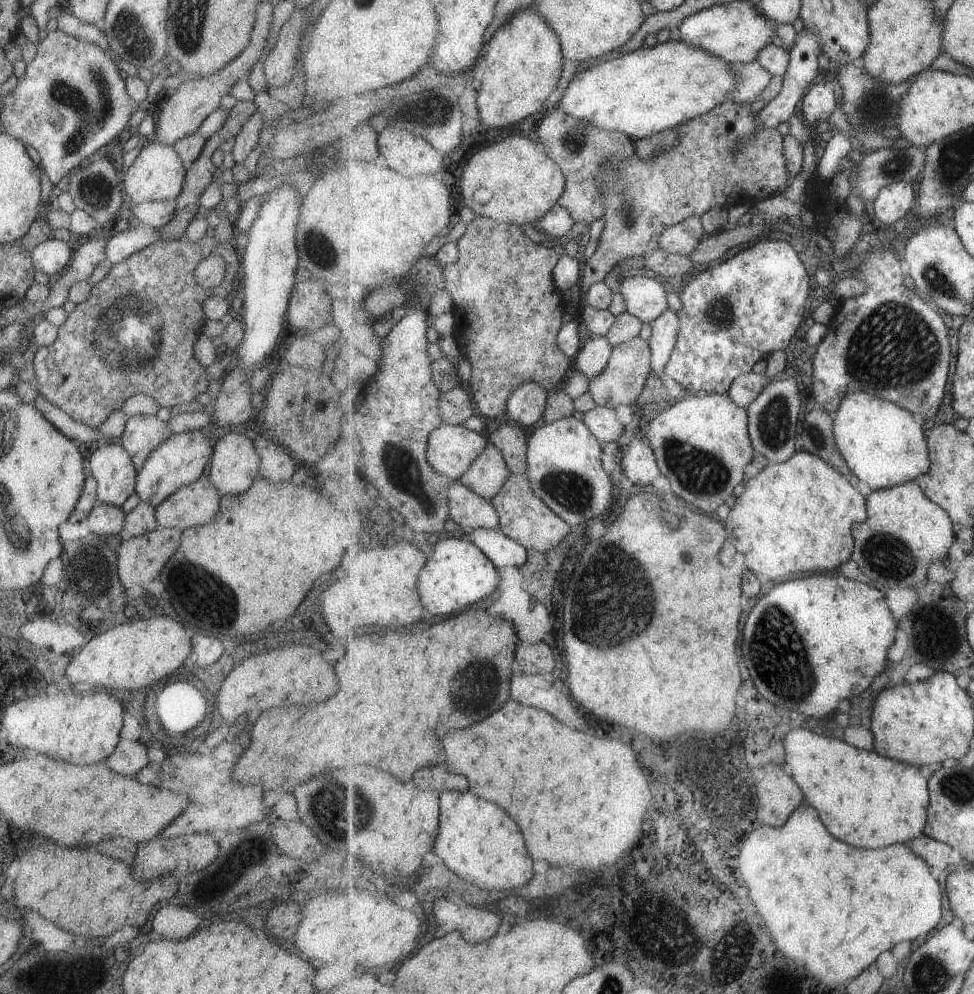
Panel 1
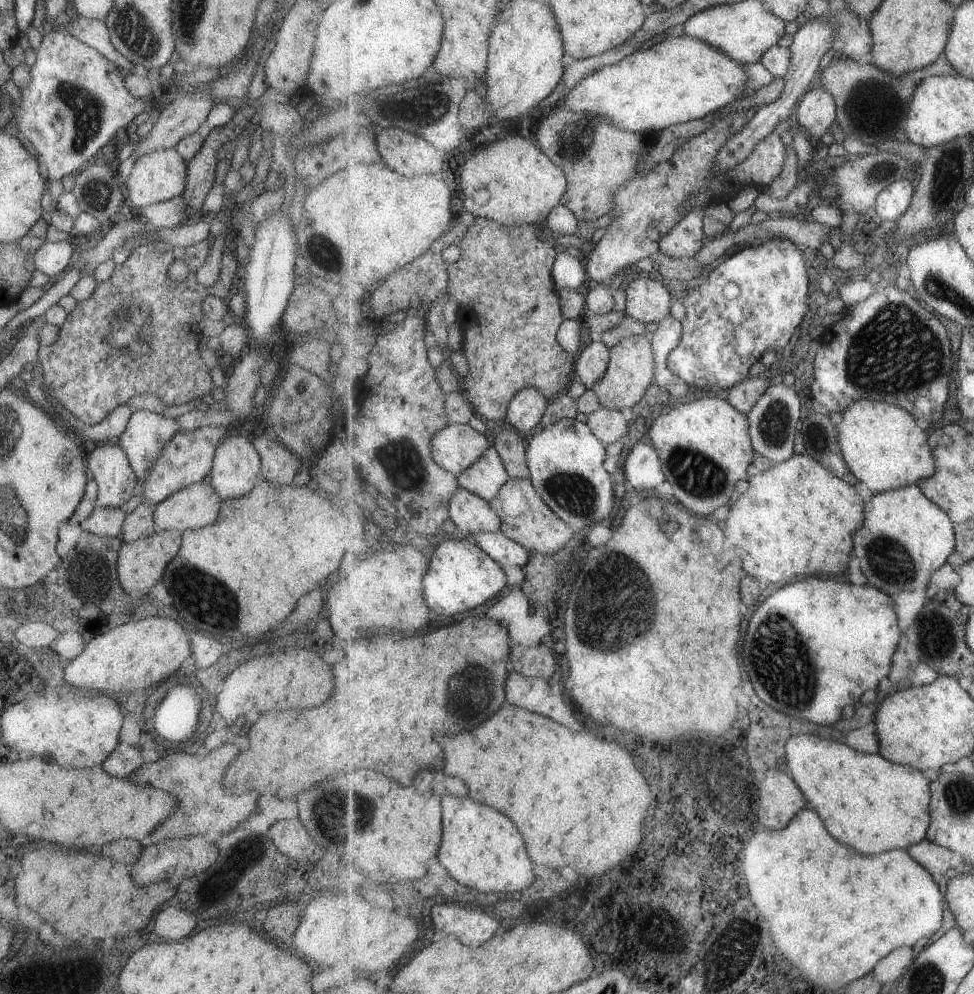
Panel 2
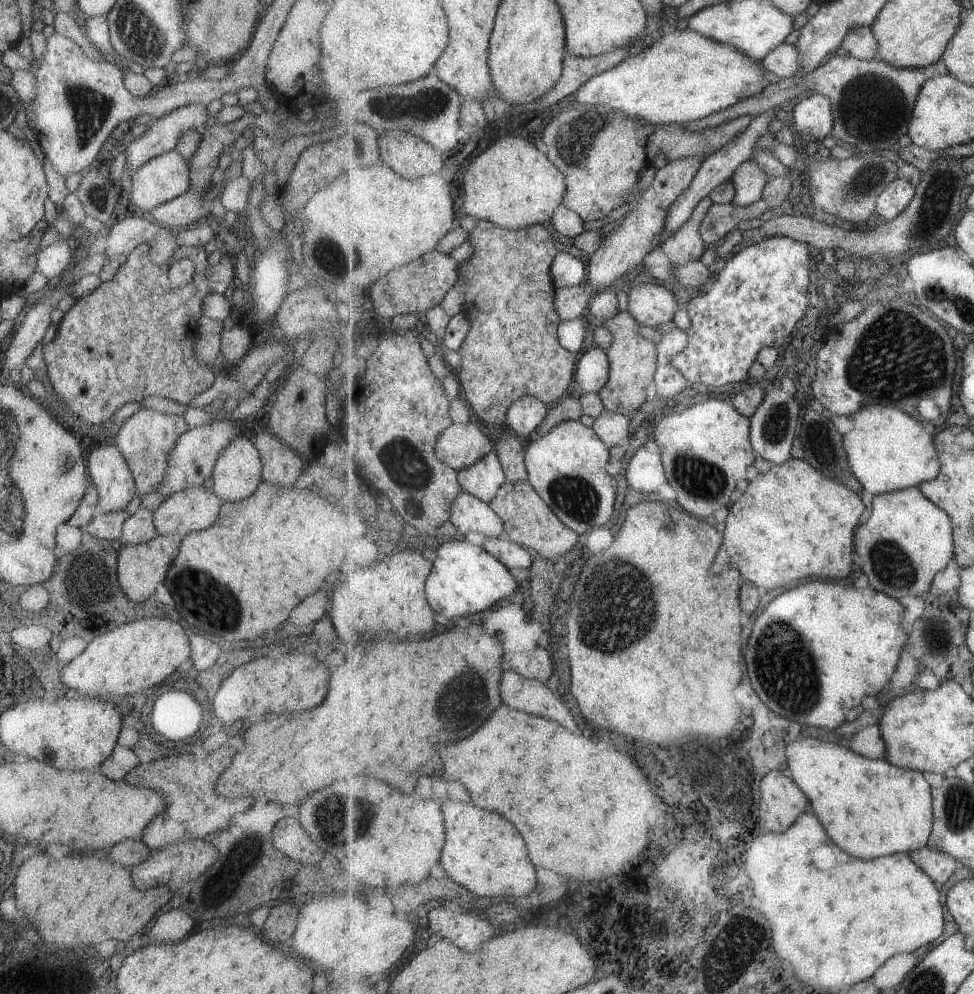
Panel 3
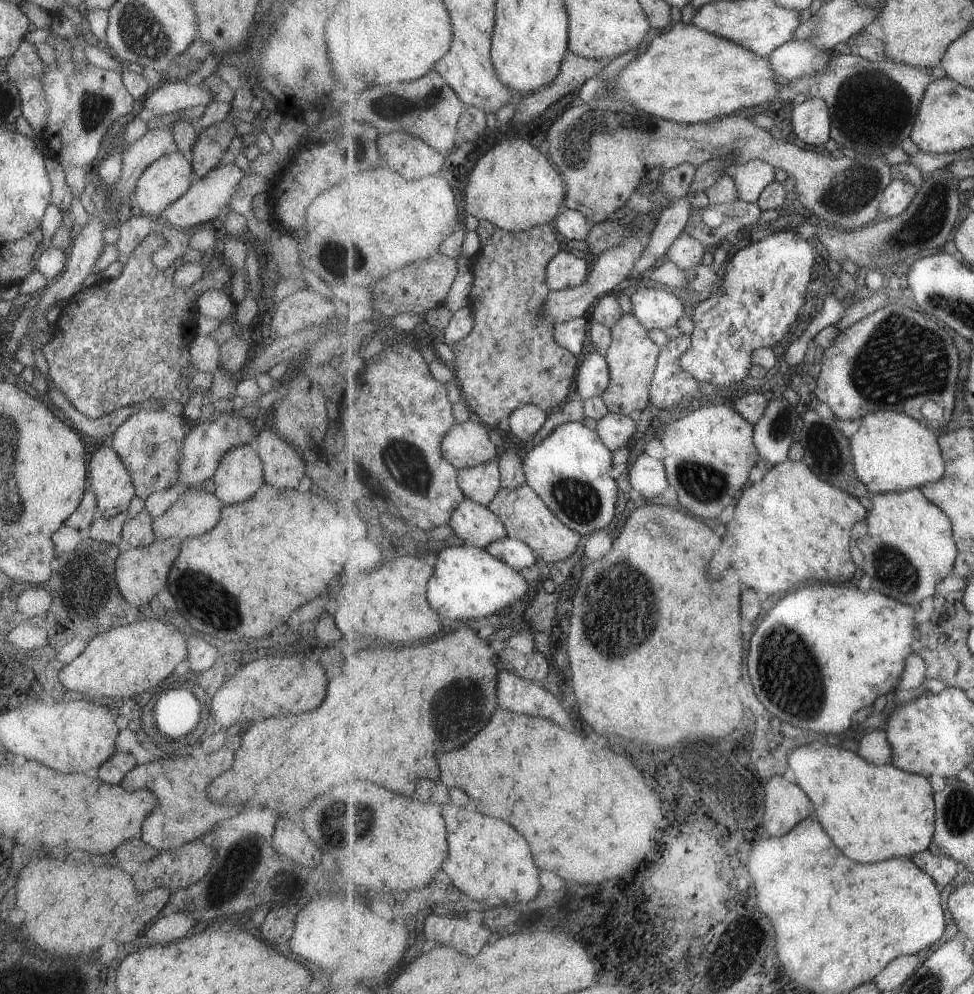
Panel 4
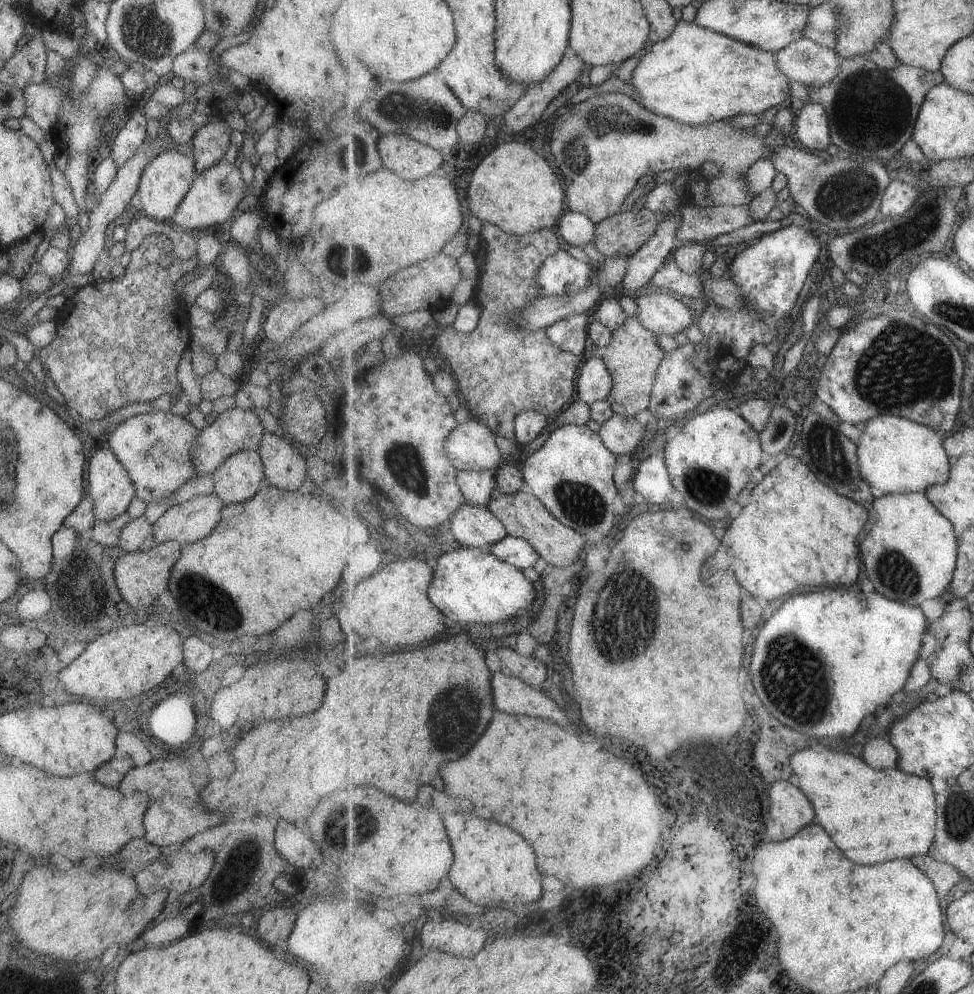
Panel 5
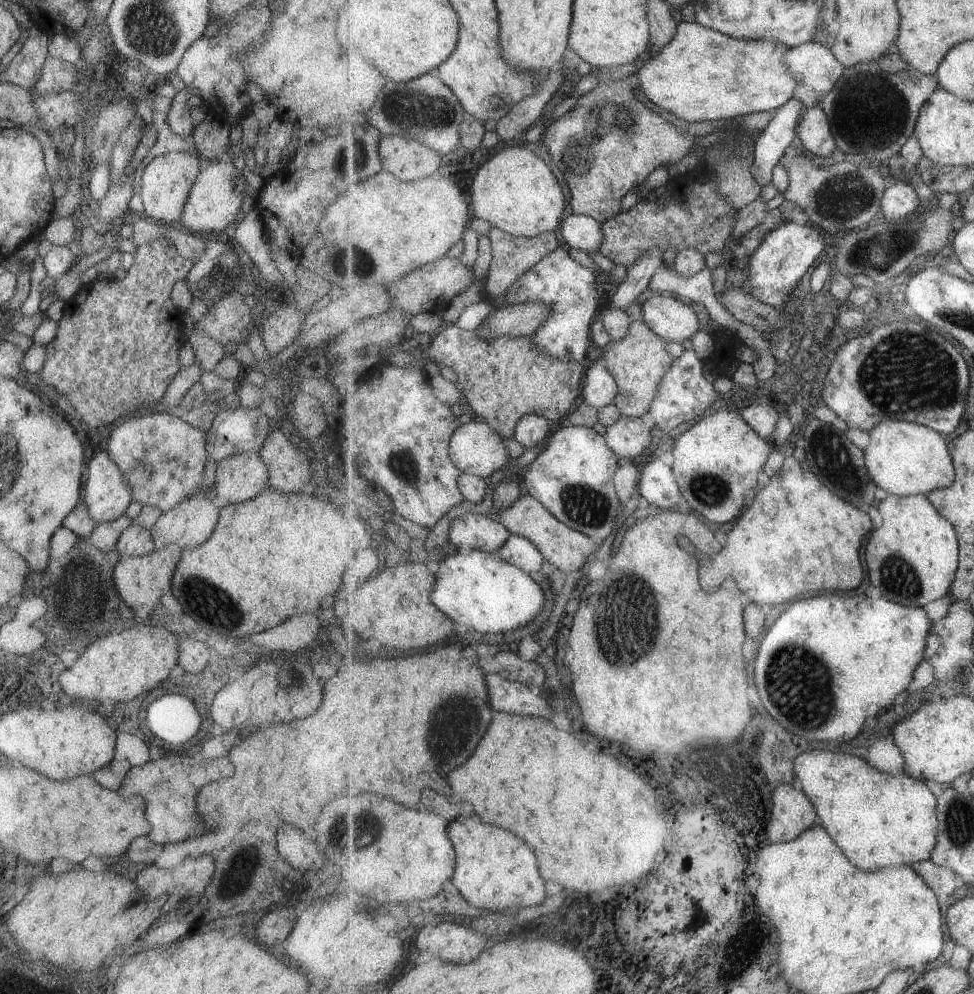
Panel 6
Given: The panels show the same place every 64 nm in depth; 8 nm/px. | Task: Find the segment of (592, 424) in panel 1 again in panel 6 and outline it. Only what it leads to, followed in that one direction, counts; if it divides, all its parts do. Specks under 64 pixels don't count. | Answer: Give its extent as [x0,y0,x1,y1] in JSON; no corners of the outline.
[605,417,652,460]

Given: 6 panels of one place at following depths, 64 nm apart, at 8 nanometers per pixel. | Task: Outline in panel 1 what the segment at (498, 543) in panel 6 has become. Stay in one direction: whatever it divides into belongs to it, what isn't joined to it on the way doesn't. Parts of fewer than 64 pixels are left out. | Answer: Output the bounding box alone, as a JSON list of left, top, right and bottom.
[449,479,501,536]

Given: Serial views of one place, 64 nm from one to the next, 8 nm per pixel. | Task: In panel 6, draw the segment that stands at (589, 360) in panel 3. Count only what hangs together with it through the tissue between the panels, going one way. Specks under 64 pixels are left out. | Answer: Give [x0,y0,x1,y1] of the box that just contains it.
[581,356,618,410]

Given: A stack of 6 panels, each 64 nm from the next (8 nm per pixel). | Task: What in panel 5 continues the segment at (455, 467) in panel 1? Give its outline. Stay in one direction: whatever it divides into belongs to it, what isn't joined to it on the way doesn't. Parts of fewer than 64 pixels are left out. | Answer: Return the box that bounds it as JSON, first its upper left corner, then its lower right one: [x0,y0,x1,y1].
[445,418,505,471]

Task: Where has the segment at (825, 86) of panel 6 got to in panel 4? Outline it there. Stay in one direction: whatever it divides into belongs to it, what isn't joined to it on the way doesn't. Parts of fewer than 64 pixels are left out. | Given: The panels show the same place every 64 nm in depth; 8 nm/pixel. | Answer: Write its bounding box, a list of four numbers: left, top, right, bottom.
[769,39,832,82]

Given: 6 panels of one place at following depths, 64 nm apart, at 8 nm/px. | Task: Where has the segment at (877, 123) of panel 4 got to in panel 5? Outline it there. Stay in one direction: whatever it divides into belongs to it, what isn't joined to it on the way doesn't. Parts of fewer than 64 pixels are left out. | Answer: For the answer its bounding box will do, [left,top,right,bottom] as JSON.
[808,56,945,161]

